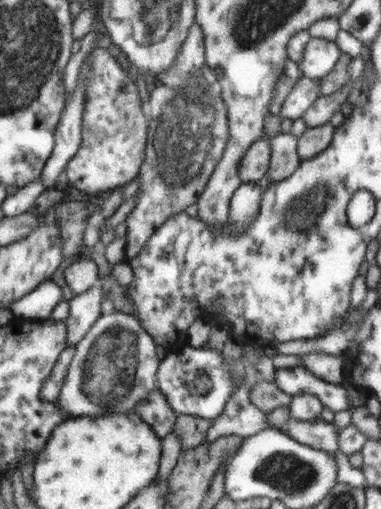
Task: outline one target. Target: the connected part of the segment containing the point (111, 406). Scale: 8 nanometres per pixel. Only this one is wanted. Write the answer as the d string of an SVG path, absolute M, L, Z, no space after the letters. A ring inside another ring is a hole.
M114 311L102 313L90 332L80 340L77 352L70 366L67 380L62 386L58 406L67 418L82 416L130 415L134 406L155 392L155 374L161 358L156 355L156 347L151 335L134 316ZM96 402L99 402L96 404ZM106 402L106 404L99 404Z

